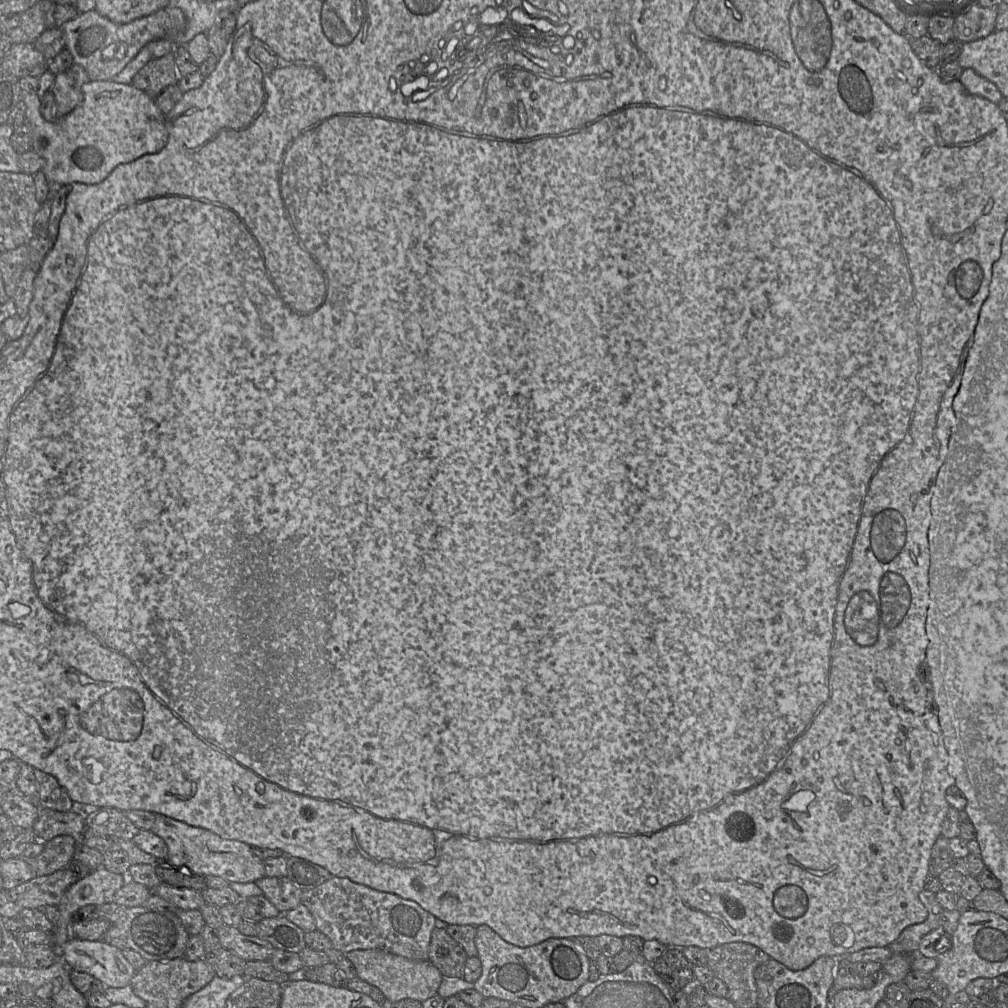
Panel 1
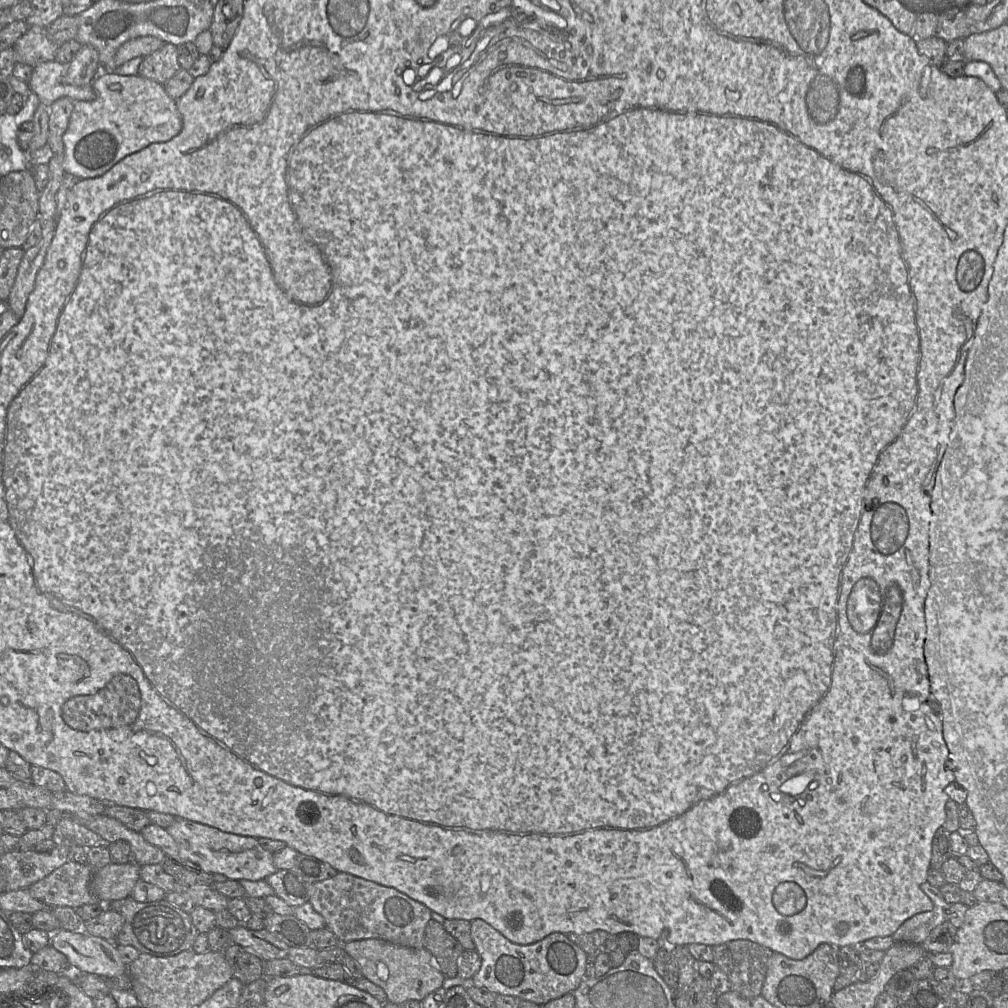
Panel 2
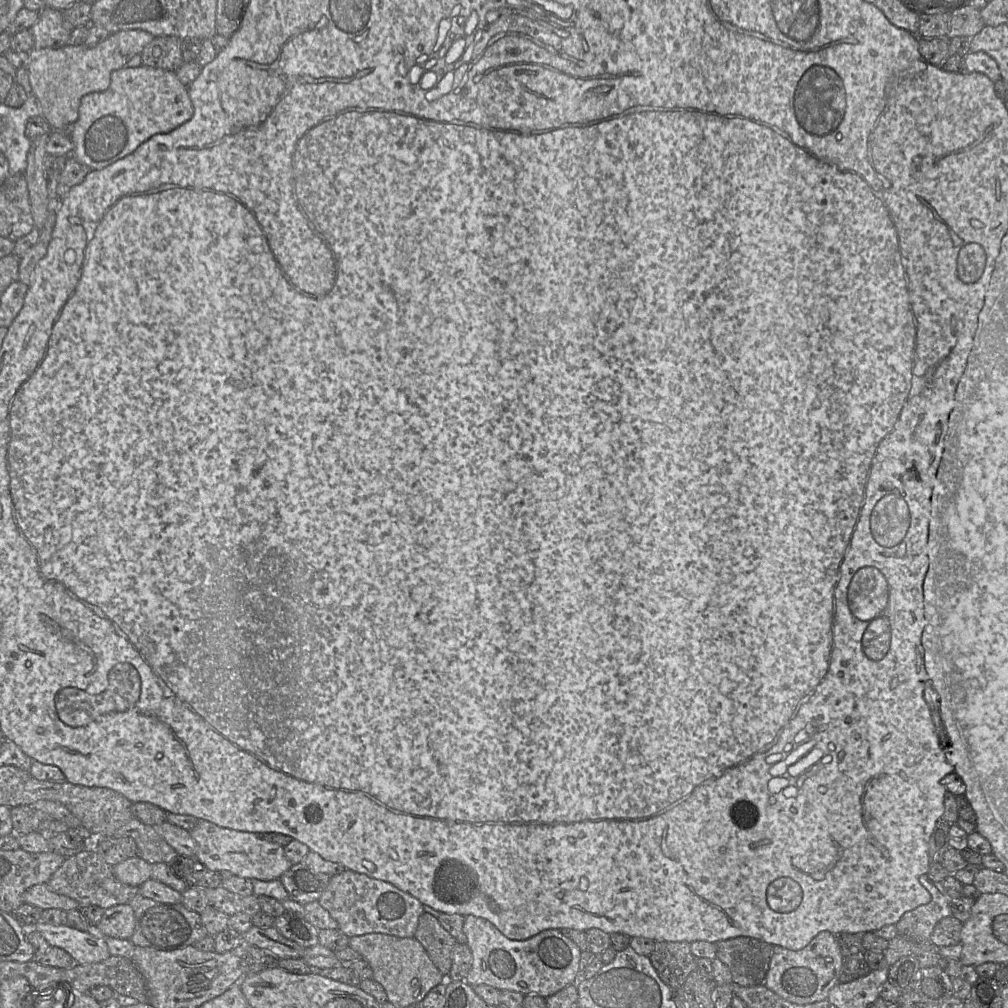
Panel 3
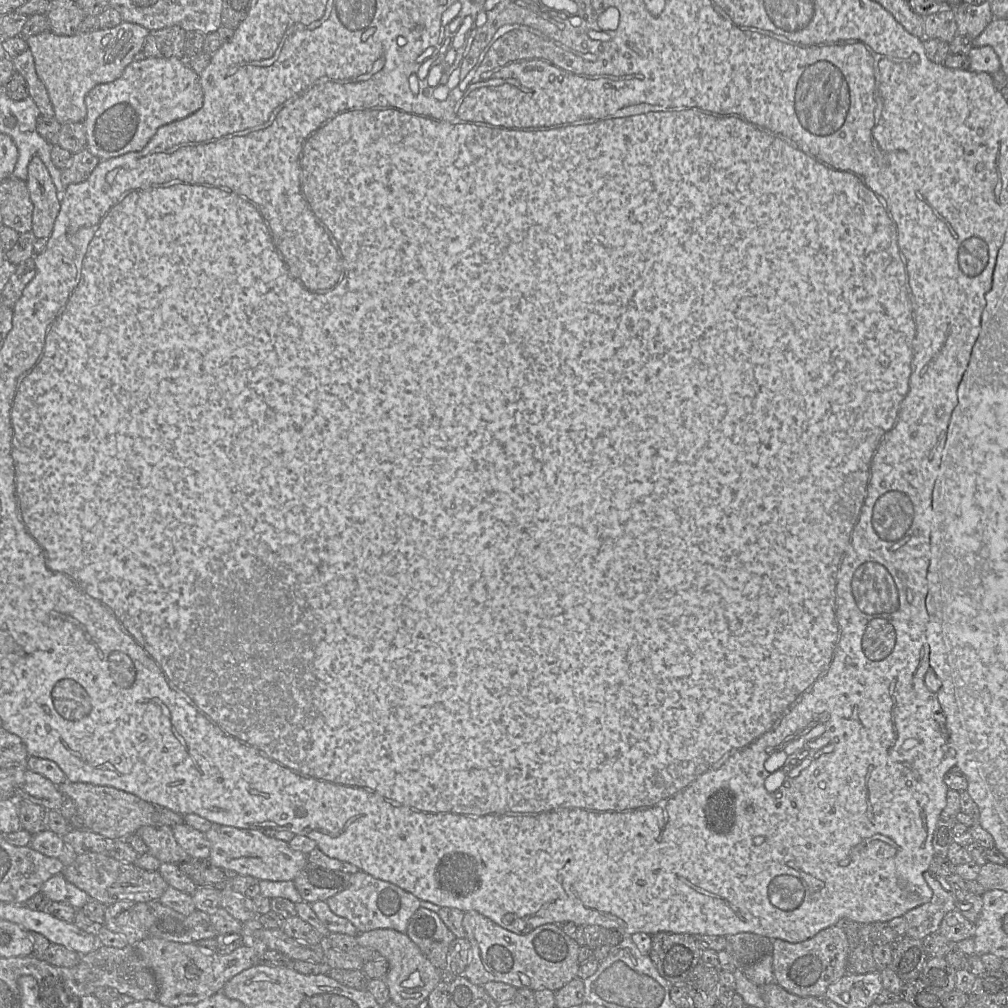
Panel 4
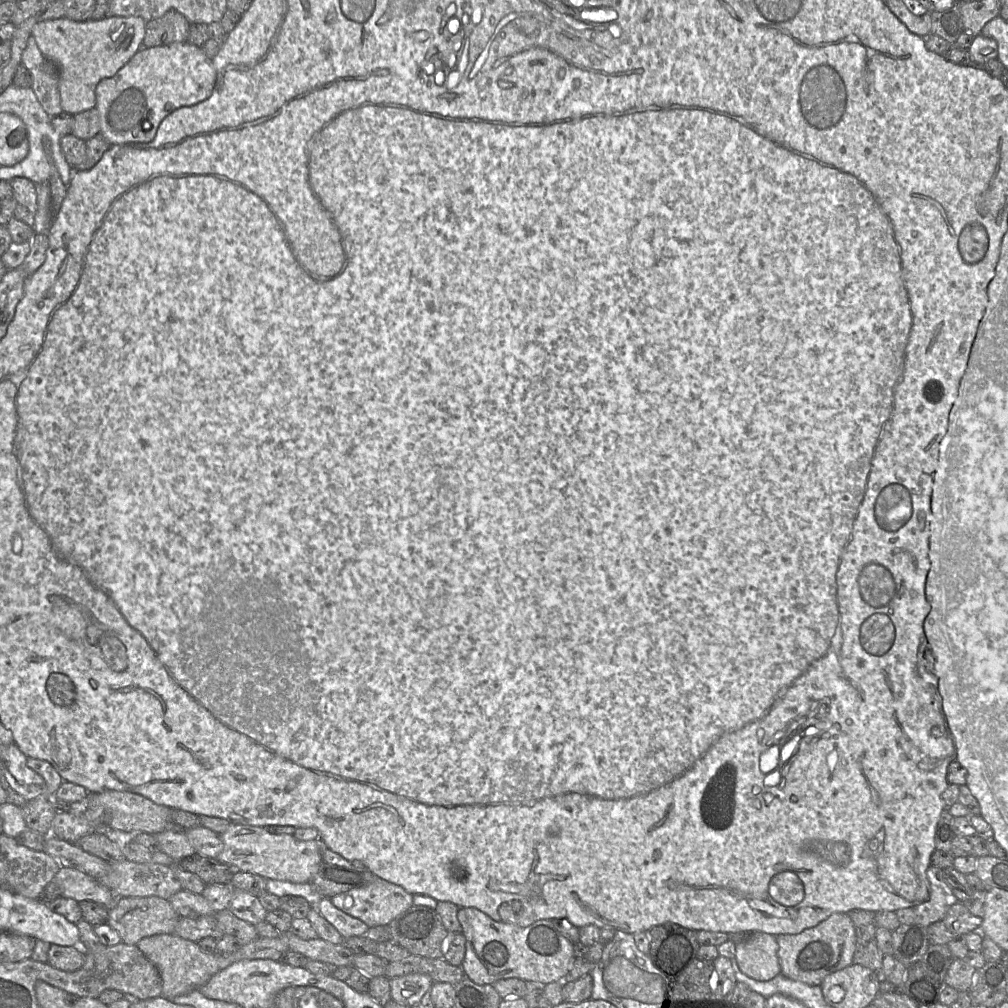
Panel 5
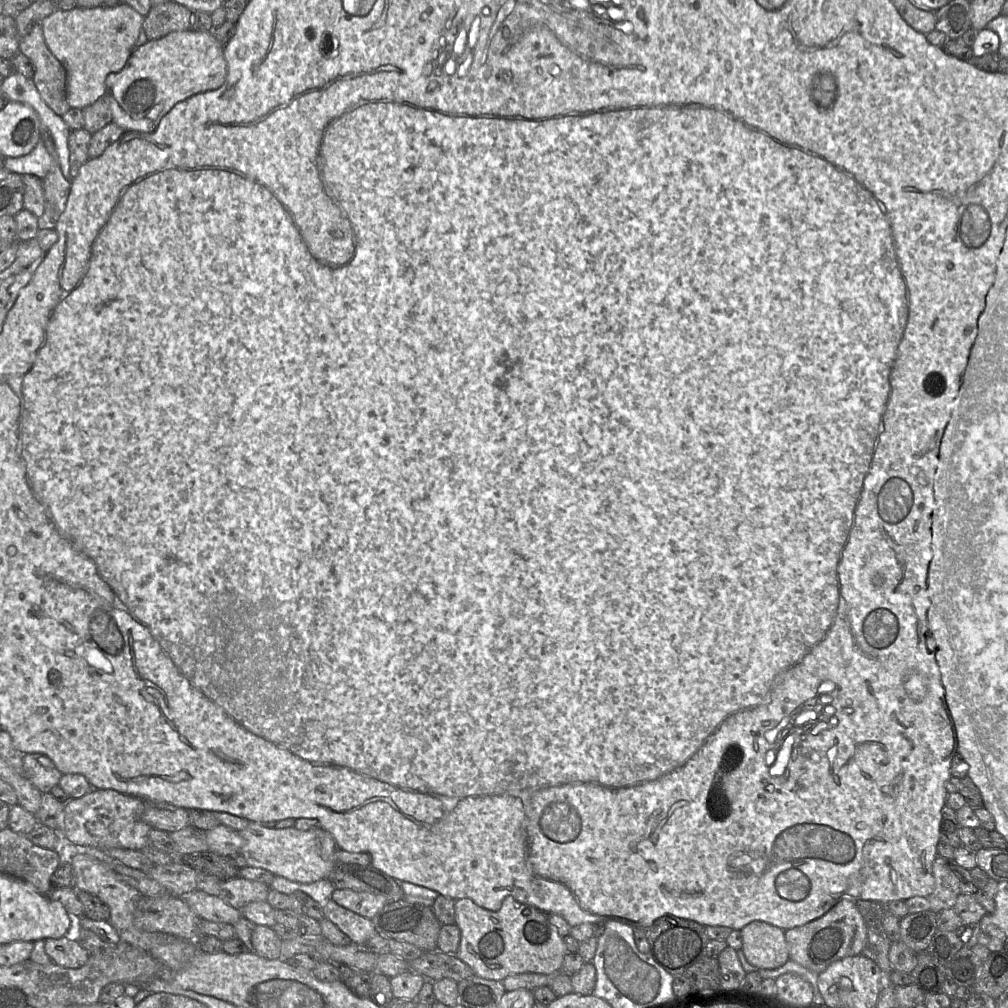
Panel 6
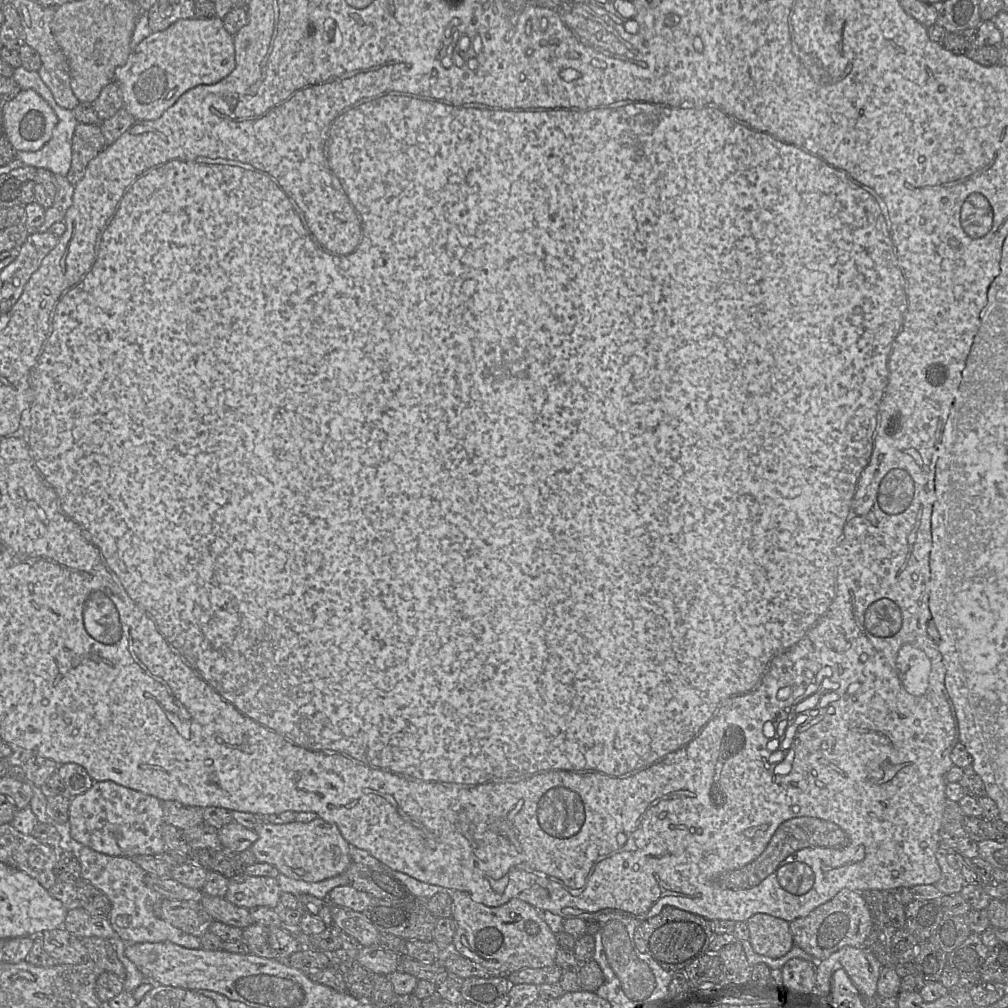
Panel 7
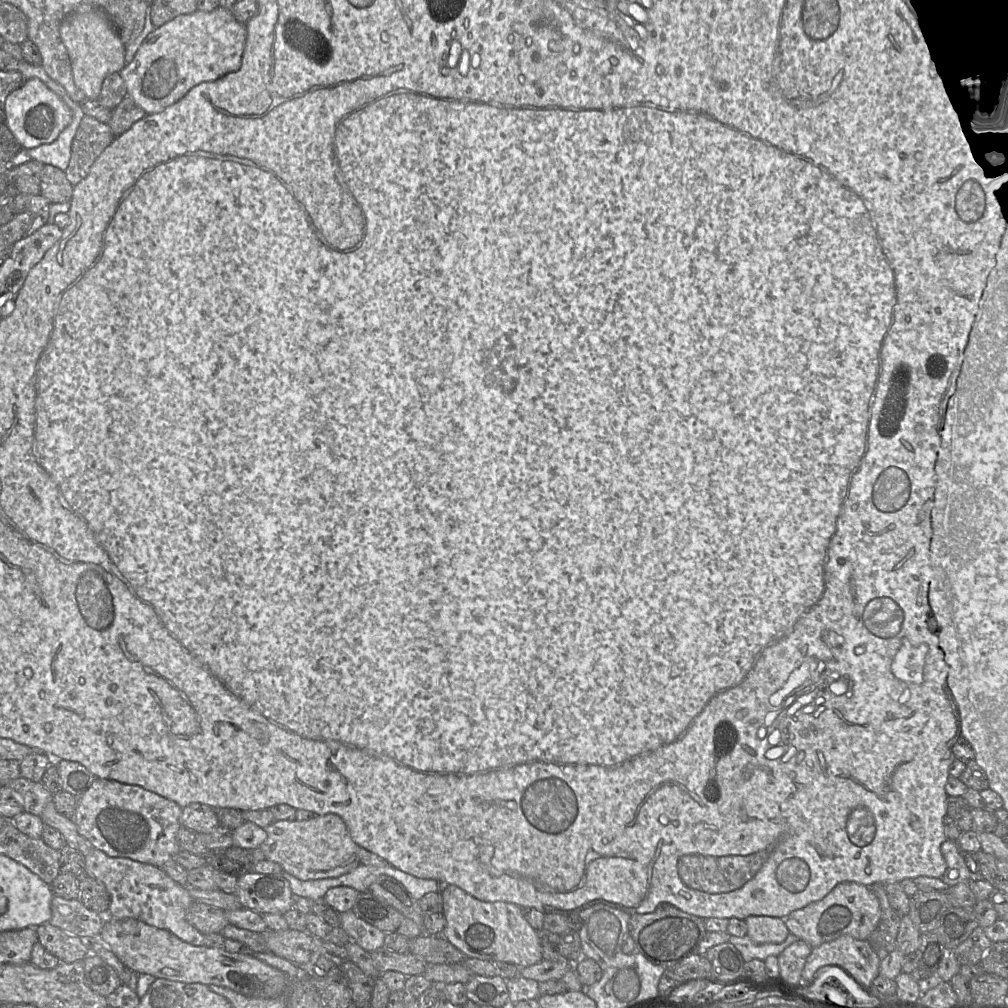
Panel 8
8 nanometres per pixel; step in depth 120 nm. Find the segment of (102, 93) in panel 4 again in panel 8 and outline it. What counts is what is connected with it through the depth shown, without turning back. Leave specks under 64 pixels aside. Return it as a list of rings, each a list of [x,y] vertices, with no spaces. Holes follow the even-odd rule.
[[[219,6],[210,12],[196,10],[190,14],[179,15],[155,28],[144,39],[133,60],[119,72],[125,82],[127,96],[146,114],[159,113],[183,98],[196,85],[237,71],[241,67],[247,38],[245,25],[234,18],[231,10]]]

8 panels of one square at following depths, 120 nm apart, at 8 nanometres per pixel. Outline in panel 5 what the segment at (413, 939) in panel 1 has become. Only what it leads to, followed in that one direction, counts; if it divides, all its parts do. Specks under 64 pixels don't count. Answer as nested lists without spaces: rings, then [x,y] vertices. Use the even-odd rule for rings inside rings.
[[[381,878],[370,885],[354,888],[330,898],[332,904],[346,914],[361,920],[369,928],[386,926],[413,905],[413,897],[402,887]]]

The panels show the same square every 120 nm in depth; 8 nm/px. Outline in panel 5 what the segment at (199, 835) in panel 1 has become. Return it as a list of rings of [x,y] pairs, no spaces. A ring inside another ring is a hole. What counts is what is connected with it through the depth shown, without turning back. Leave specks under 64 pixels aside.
[[[232,823],[222,834],[223,850],[217,860],[242,872],[257,874],[266,879],[309,883],[318,872],[321,857],[320,839],[300,841],[290,834],[273,834],[263,826]]]

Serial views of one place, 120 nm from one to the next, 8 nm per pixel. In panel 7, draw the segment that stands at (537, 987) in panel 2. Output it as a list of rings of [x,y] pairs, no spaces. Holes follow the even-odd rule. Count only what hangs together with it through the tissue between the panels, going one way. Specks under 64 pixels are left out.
[[[449,892],[453,902],[451,917],[456,923],[451,948],[456,953],[488,970],[500,971],[500,976],[508,976],[523,968],[542,968],[556,964],[556,954],[560,948],[556,934],[536,907],[519,898],[512,898],[501,906],[489,907],[474,901],[467,892]]]

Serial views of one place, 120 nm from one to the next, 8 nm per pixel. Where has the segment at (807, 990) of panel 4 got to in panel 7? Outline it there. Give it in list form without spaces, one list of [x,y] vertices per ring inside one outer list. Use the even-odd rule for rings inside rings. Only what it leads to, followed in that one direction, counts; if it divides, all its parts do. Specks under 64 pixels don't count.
[[[842,889],[808,915],[789,922],[789,928],[794,944],[819,961],[828,958],[844,946],[862,947],[872,929],[872,918],[861,893]]]

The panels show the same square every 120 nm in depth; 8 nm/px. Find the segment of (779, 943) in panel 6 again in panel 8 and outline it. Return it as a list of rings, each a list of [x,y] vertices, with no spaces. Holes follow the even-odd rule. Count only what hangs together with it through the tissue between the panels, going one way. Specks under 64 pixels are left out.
[[[748,916],[744,919],[747,926],[747,936],[756,944],[781,943],[789,930],[783,918],[774,916]]]

